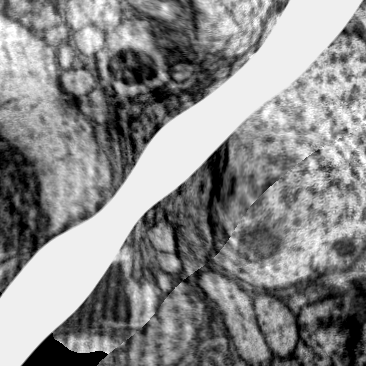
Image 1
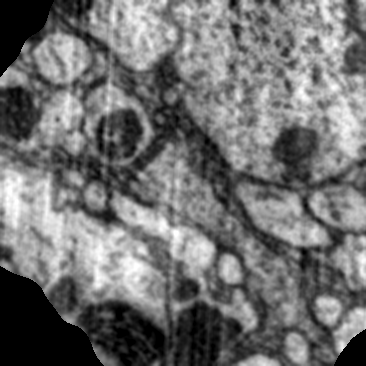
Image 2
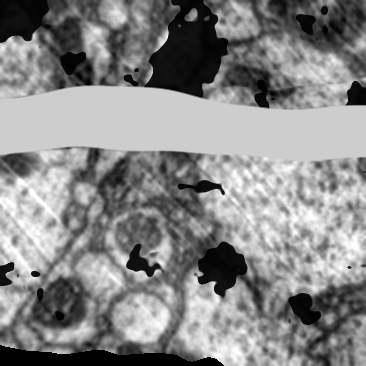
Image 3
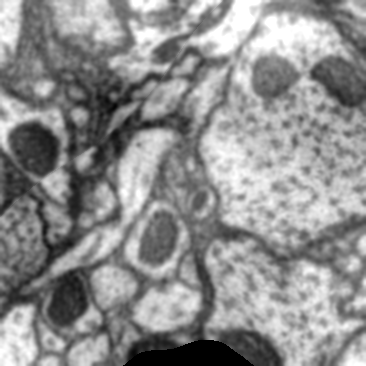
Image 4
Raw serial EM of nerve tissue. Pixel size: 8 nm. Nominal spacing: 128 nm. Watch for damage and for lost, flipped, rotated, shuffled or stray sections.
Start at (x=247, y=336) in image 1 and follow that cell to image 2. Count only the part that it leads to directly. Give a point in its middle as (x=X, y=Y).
(x=274, y=210)

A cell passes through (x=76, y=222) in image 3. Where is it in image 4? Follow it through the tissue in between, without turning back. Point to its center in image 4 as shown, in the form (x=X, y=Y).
(x=60, y=220)

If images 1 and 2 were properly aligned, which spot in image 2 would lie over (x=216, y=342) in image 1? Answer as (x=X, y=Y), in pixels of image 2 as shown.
(x=311, y=273)

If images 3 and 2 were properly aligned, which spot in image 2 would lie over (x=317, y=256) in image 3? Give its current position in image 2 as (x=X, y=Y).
(x=258, y=15)

